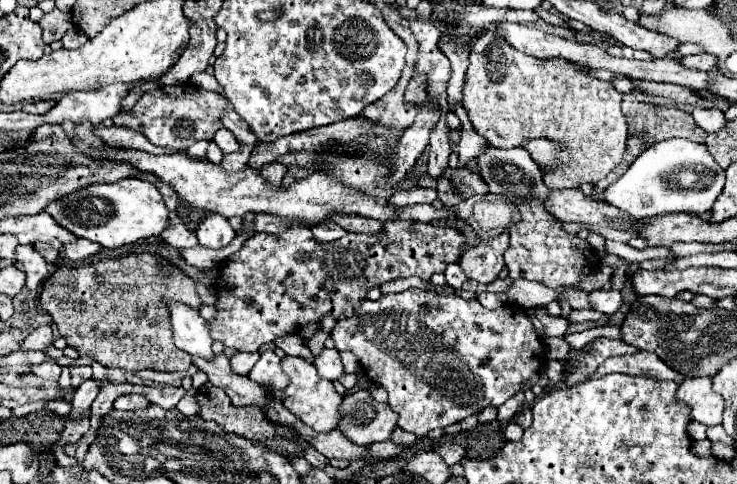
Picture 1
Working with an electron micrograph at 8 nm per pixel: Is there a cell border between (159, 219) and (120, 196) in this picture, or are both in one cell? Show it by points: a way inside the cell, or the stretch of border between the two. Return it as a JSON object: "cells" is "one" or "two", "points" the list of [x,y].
{"cells":"one","points":[[140,210]]}

